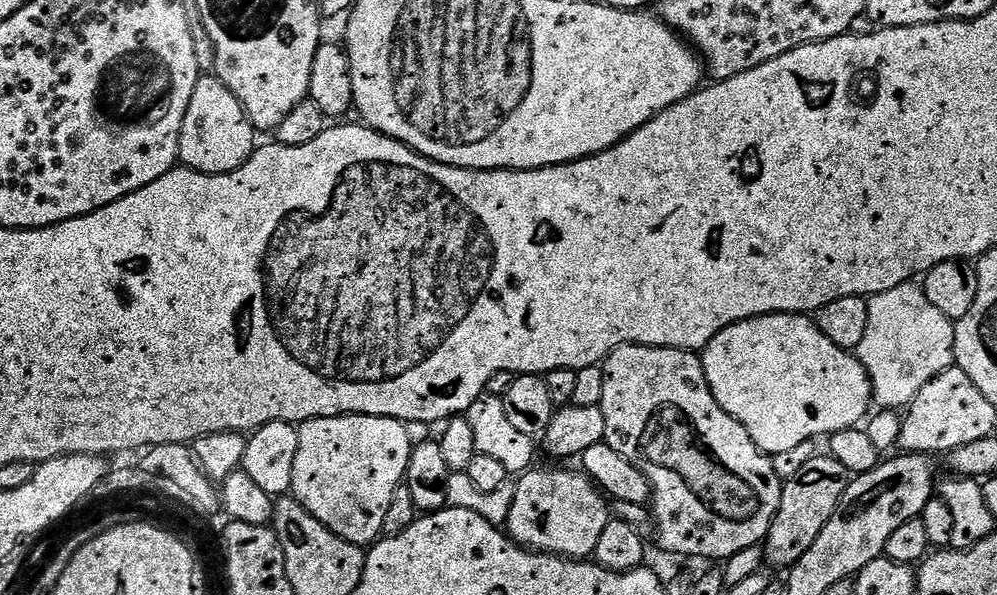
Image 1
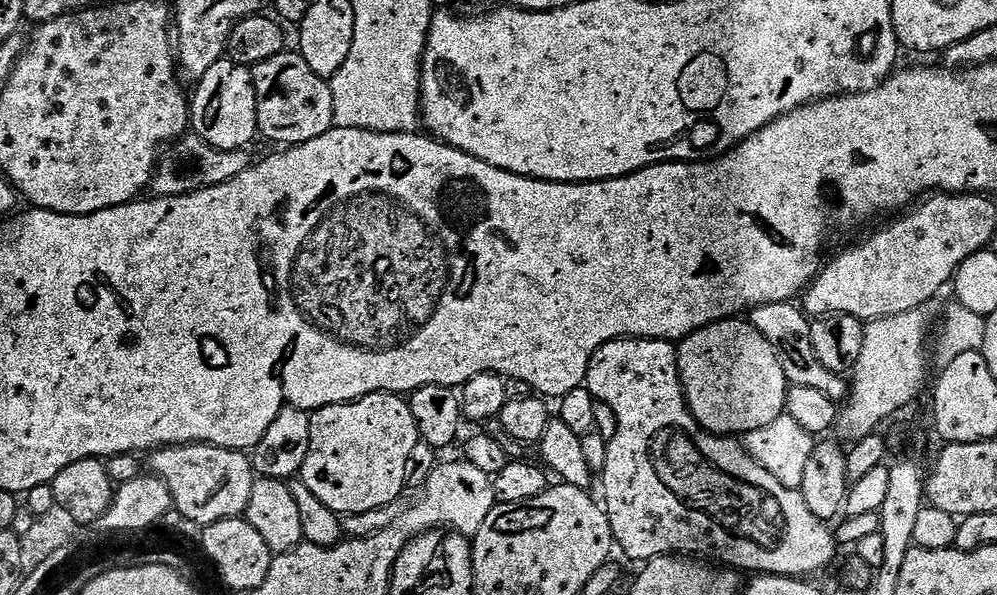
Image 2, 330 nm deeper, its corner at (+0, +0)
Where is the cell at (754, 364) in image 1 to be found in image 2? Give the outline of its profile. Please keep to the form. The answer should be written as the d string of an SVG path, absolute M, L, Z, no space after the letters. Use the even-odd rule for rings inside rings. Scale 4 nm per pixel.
M747 319L719 320L717 324L706 326L679 341L676 365L680 368L680 383L684 385L684 394L692 417L706 432L747 434L762 426L770 426L770 422L785 415L790 385L782 370L782 362L778 362L774 346L770 346L770 342L766 342L766 338L762 338L762 334L758 334L758 330L754 330Z

